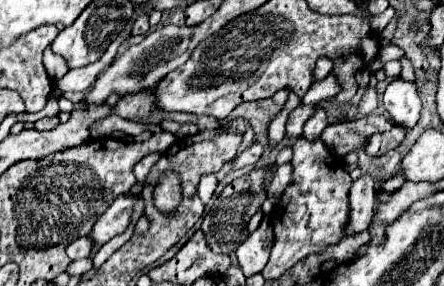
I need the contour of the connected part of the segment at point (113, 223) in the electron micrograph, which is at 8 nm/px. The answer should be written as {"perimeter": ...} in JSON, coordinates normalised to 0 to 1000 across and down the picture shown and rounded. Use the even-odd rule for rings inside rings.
{"perimeter":[[[268,682],[255,717],[218,766],[218,787],[205,815],[205,829],[218,836],[218,864],[241,850],[259,822],[273,822],[291,794],[300,717],[309,696],[313,682]]]}

